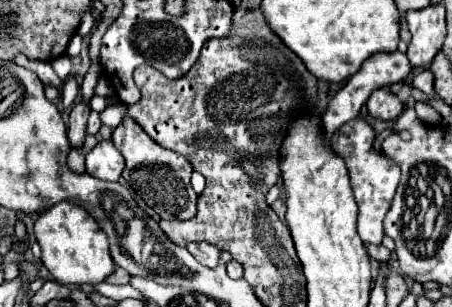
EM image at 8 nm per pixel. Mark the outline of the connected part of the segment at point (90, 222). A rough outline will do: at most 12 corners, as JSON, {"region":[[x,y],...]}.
{"region":[[70,200],[42,212],[34,236],[66,286],[116,268],[108,238]]}

